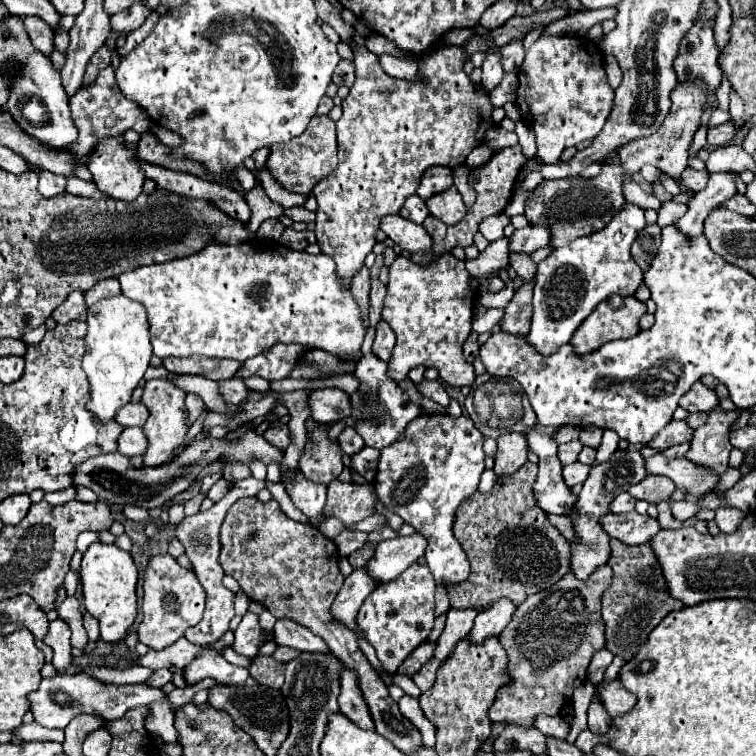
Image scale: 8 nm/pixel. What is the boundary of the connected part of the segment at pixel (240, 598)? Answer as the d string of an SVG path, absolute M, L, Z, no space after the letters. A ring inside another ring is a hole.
M239 590L235 595L234 609L237 615L243 616L249 609L250 599Z

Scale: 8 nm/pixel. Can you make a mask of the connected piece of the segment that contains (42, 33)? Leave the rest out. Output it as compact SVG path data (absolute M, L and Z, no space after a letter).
M23 19L25 23L25 29L27 29L27 35L33 43L33 47L37 51L43 51L45 55L51 55L51 49L53 49L53 37L55 37L55 31L51 27L47 27L47 23L43 23L43 19Z

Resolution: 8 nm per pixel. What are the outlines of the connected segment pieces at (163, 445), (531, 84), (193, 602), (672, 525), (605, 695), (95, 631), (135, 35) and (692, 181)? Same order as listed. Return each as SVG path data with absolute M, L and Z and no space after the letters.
M161 377L161 379L151 379L143 387L143 397L141 403L149 409L149 419L143 427L145 435L149 437L149 449L147 455L143 457L145 465L161 465L165 463L173 449L183 445L185 435L187 435L187 409L185 409L185 391L179 389L173 379Z
M541 35L527 49L525 61L519 69L517 105L523 119L533 125L537 153L543 163L559 163L563 149L585 139L595 139L613 109L614 96L615 91L605 77L603 53L591 39Z
M157 555L145 569L145 597L143 597L143 621L137 627L139 641L159 651L173 645L183 633L197 625L205 609L205 591L191 569L183 569L171 555Z
M661 501L659 505L657 505L657 509L659 509L659 517L657 517L657 521L659 521L659 525L663 527L663 529L680 529L686 523L679 523L673 515L671 515L671 511L669 511L669 503L667 501Z
M619 677L613 679L611 683L601 683L595 693L597 693L599 701L603 703L605 711L611 715L611 719L617 719L617 717L629 713L637 703L637 697L621 685Z
M85 611L83 613L83 625L85 625L87 633L89 633L89 641L95 641L99 637L99 621Z
M153 11L149 17L147 17L147 21L143 23L143 27L139 27L139 29L135 29L133 33L129 33L127 35L127 41L125 41L125 45L123 47L117 47L117 53L119 53L119 57L123 59L133 47L137 47L149 33L151 33L151 29L155 27L155 23L157 23L157 19L159 19L159 15Z
M685 167L685 171L679 177L679 183L685 189L697 193L697 191L701 191L707 185L707 179L709 179L709 173L701 173L701 171L695 171L693 167Z

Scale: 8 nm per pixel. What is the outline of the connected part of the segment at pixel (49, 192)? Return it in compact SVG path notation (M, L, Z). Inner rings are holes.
M41 171L39 175L39 193L43 197L57 197L65 191L65 175L51 175L51 171Z

